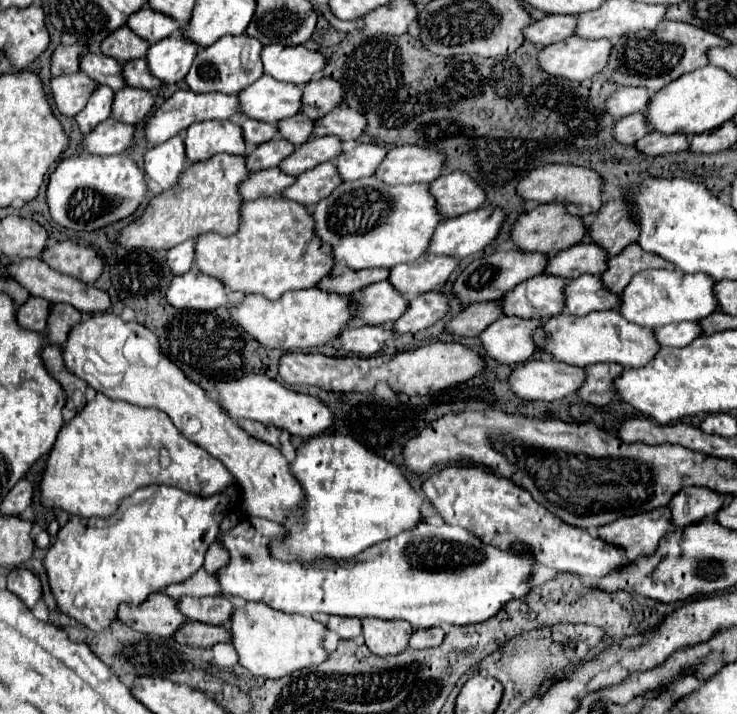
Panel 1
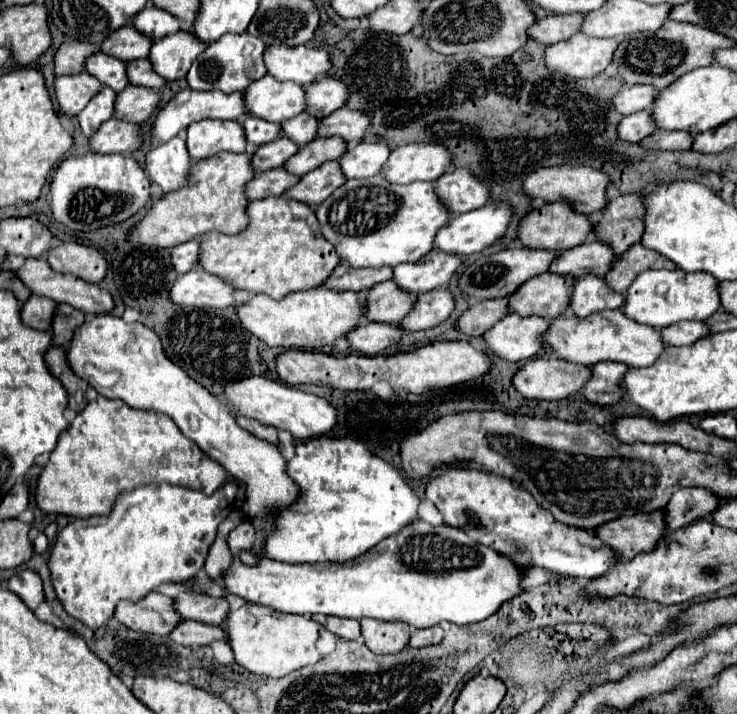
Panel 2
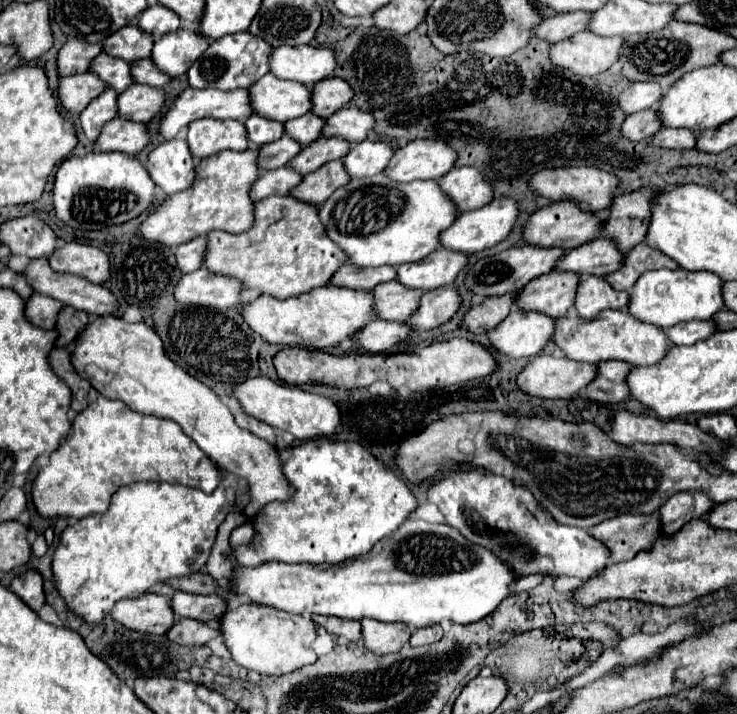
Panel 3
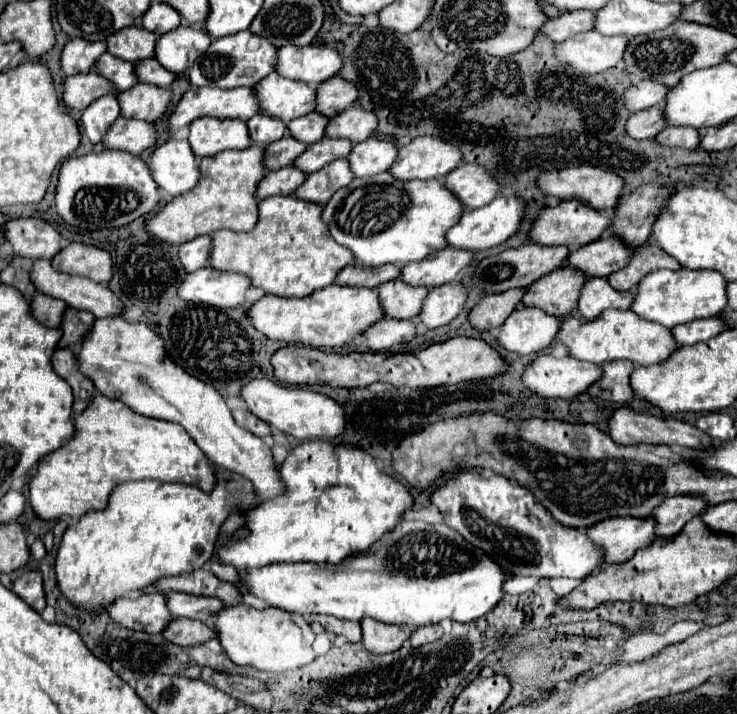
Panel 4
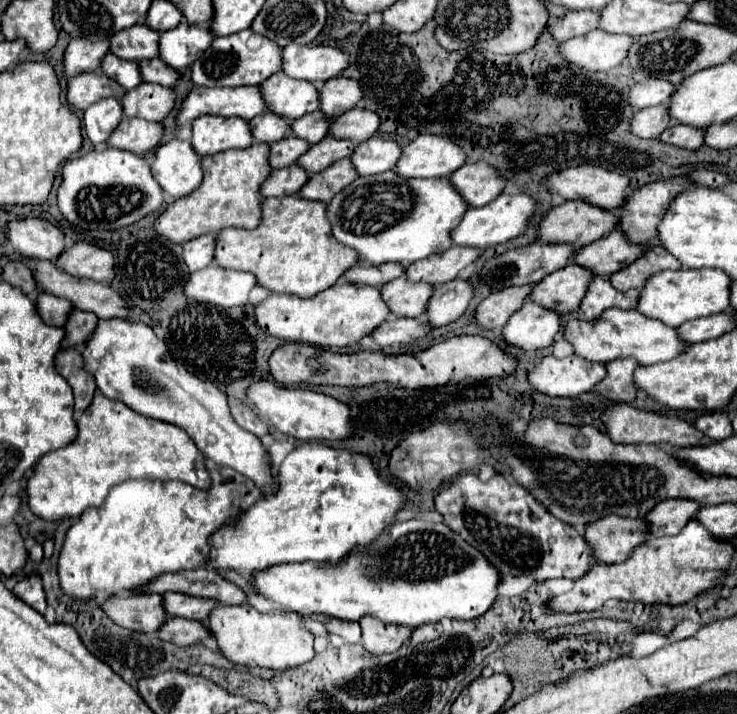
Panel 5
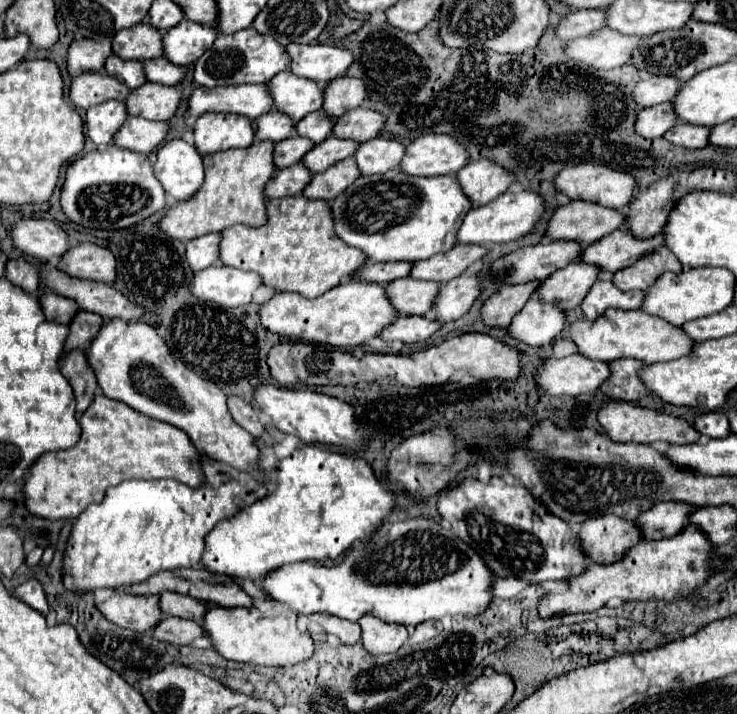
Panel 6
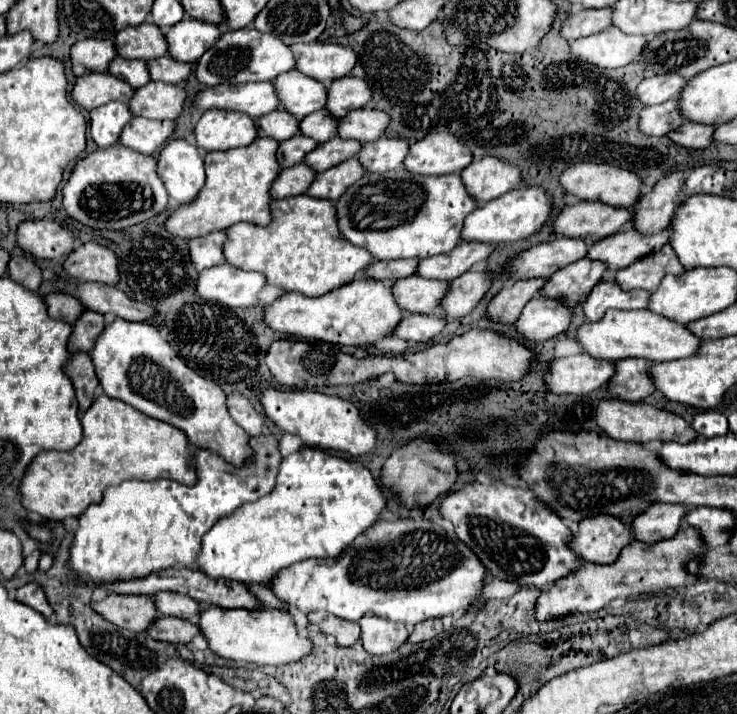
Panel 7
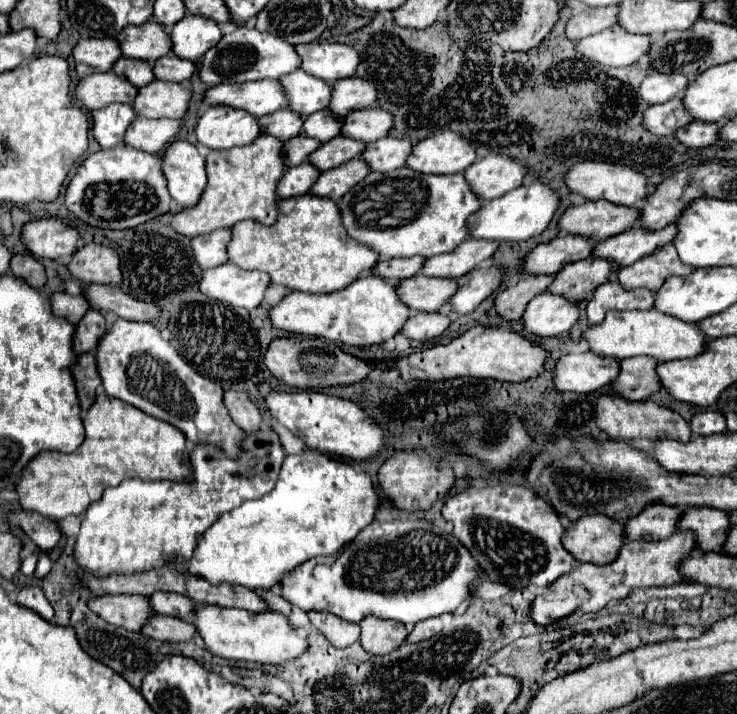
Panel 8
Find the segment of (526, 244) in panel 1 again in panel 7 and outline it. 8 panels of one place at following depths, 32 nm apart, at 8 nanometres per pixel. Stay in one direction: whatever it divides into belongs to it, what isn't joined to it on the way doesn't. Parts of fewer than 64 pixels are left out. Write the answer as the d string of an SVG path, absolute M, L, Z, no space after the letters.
M576 202L564 206L552 222L554 236L582 238L586 244L594 244L632 220L632 214L606 206L602 202Z

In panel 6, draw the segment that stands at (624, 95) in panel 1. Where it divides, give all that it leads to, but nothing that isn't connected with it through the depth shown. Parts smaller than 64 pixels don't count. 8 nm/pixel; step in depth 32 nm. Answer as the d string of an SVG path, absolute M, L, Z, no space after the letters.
M652 76L636 84L632 100L642 108L670 102L676 96L678 86L678 80L670 80L670 76Z

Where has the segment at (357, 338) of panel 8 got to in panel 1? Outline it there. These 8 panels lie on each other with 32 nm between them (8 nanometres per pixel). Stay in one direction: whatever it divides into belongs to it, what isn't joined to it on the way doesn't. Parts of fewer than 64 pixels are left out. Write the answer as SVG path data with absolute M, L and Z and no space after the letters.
M316 288L294 290L282 294L278 300L266 300L260 294L248 294L244 300L228 310L234 324L242 326L258 344L266 348L302 350L330 342L350 322L350 296L326 294Z

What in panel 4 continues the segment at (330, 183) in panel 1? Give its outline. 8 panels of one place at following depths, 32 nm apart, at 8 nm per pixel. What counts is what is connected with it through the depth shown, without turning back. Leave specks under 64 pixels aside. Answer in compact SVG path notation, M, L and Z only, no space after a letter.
M334 160L332 164L326 164L322 170L308 174L306 180L296 188L294 196L314 204L326 204L326 200L330 200L330 196L338 188L350 184L350 180L354 180L354 176L350 176L346 160Z

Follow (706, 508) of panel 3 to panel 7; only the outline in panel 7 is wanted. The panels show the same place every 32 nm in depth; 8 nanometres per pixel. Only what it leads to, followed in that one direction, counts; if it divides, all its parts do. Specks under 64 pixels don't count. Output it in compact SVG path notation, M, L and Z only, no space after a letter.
M654 504L646 512L634 518L632 528L634 536L642 542L654 542L654 540L664 540L670 538L678 532L686 508L682 504Z

